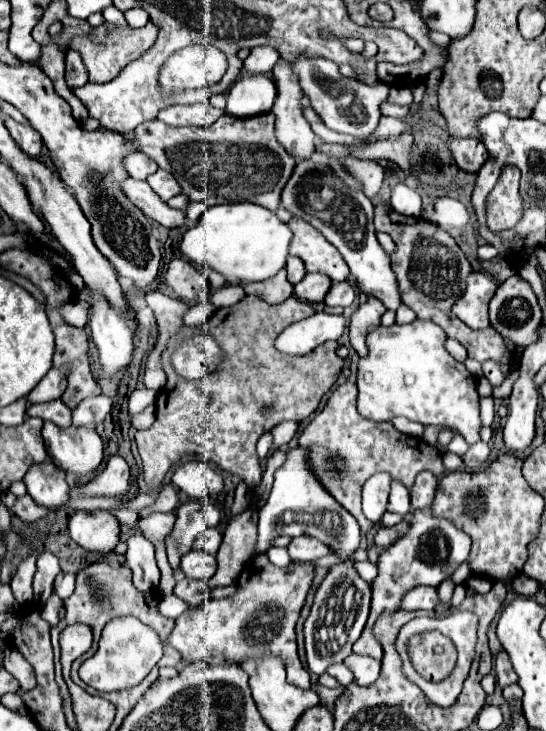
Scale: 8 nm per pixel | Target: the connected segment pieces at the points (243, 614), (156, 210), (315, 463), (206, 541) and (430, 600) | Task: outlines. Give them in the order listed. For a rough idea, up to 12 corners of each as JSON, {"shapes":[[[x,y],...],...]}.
{"shapes":[[[246,562],[230,598],[176,618],[182,662],[280,656],[310,688],[296,620],[314,564]],[[128,178],[122,190],[146,216],[166,228],[186,224],[146,182]],[[340,384],[300,434],[316,478],[358,520],[362,484],[388,472],[412,488],[442,452],[356,410]],[[218,528],[196,536],[194,548],[216,554],[222,542]],[[416,586],[400,602],[400,610],[434,610],[438,592]]]}

